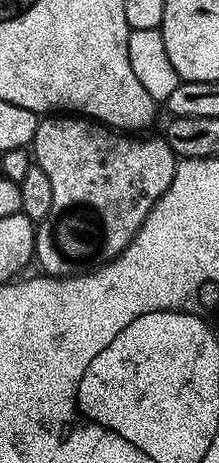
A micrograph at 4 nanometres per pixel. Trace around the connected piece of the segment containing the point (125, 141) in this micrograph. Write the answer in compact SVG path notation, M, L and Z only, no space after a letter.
M51 114L46 118L40 119L37 130L35 131L35 137L31 139L29 148L33 153L34 163L41 170L45 170L45 178L49 178L49 183L53 189L53 206L49 206L49 214L44 220L38 221L35 229L35 260L37 264L43 267L40 269L46 275L82 276L84 272L100 268L102 264L107 264L113 258L117 258L121 254L121 250L125 250L125 246L129 246L129 242L137 234L141 222L145 222L149 210L153 210L153 206L159 201L161 194L165 194L169 182L173 182L173 174L175 173L177 163L176 154L169 147L166 139L139 139L143 138L135 134L124 134L116 129L107 127L106 124L100 124L98 120L84 118L78 114Z

